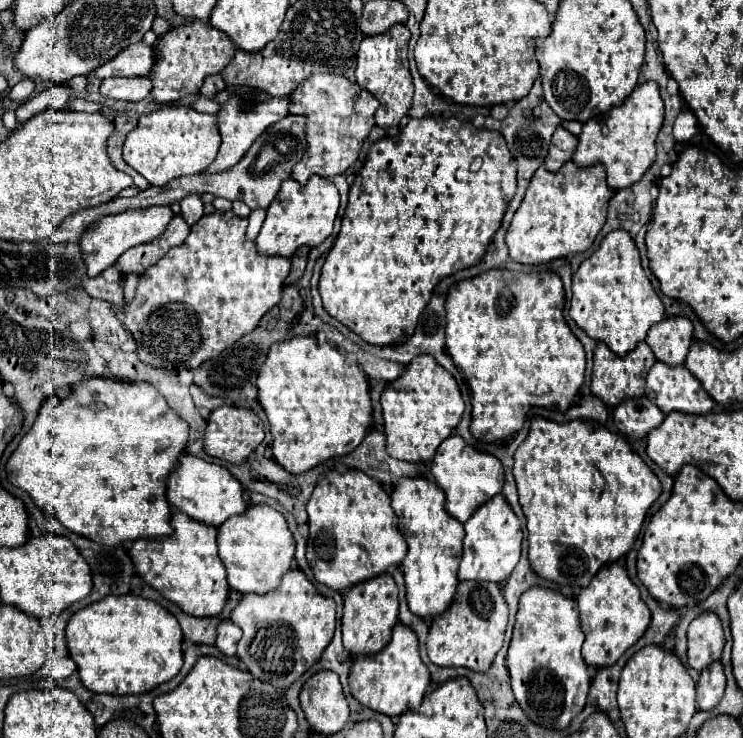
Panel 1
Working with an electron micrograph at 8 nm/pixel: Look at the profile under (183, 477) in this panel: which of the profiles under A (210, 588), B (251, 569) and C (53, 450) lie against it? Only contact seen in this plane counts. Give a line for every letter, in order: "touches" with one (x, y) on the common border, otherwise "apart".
A: touches (195, 519)
B: touches (234, 515)
C: touches (167, 481)

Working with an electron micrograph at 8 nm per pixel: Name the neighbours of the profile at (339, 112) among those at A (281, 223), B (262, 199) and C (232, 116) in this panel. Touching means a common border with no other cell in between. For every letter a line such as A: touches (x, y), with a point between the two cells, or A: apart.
A: touches (309, 177)
B: touches (306, 140)
C: touches (287, 106)

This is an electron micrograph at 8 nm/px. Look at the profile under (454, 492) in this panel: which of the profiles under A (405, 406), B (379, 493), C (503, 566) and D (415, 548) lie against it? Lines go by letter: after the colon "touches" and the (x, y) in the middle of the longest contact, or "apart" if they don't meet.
A: touches (438, 446)
B: apart
C: touches (480, 506)
D: touches (444, 501)

